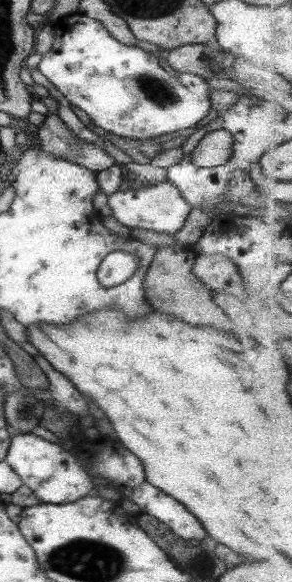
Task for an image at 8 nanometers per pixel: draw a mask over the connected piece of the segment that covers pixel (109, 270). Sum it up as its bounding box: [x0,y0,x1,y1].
[96,252,137,287]

